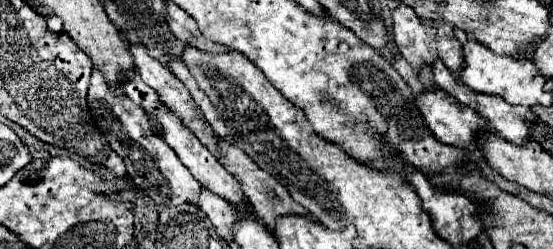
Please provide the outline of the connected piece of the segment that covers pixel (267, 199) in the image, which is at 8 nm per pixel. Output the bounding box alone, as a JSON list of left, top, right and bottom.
[215,139,307,229]

